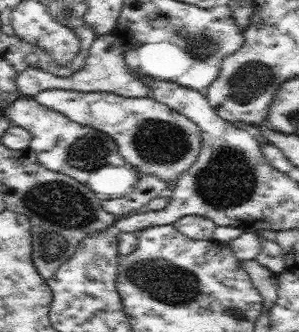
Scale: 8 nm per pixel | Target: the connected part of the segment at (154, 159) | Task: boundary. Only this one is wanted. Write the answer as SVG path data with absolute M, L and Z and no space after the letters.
M47 89L37 93L34 99L76 123L107 133L108 137L114 139L120 155L139 171L140 176L154 174L173 184L197 160L202 150L201 129L194 121L153 97L122 97L110 92Z

